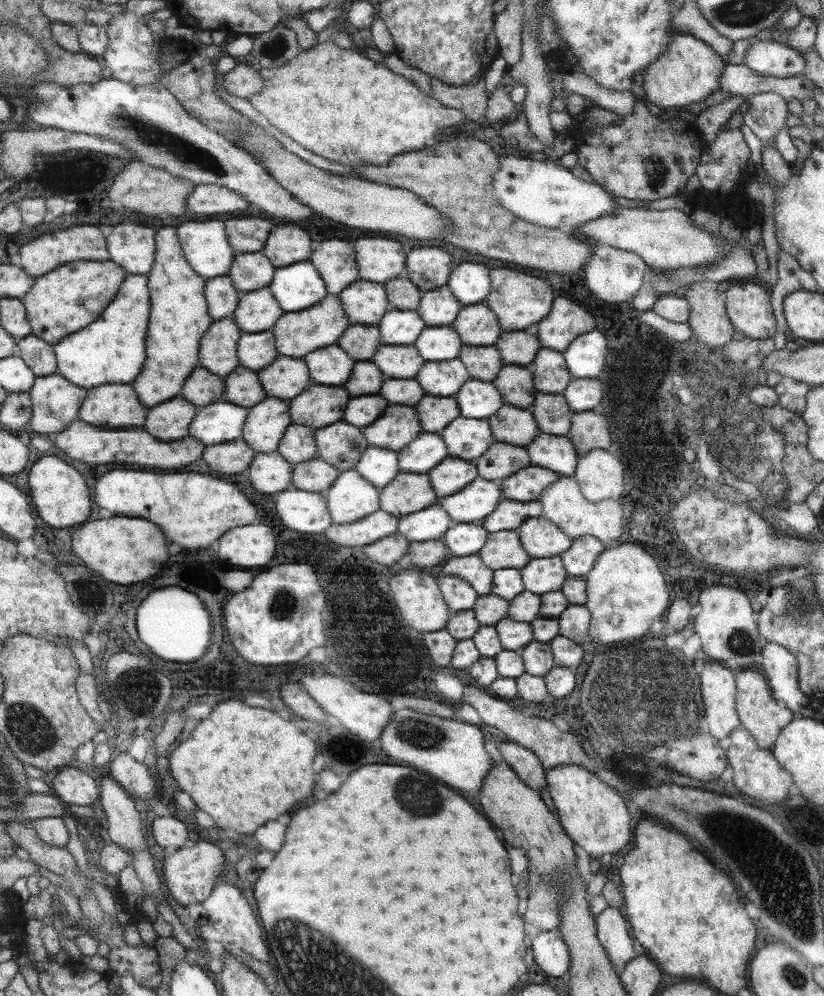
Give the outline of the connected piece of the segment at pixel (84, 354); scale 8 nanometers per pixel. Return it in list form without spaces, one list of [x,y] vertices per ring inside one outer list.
[[[130,274],[120,288],[117,300],[113,301],[99,320],[87,328],[70,334],[54,345],[58,358],[59,374],[84,389],[97,388],[101,384],[131,384],[141,374],[147,360],[147,336],[152,317],[152,294],[147,275]]]

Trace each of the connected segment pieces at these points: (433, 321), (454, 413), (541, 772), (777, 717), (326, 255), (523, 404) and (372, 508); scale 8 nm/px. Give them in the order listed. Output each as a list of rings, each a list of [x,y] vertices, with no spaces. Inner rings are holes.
[[[446,284],[423,292],[417,312],[426,326],[451,325],[462,306]]]
[[[424,395],[414,407],[423,432],[438,433],[460,416],[454,397]]]
[[[511,741],[499,742],[497,748],[502,760],[512,766],[521,782],[526,783],[533,790],[546,788],[546,770],[542,768],[538,758],[530,750]]]
[[[751,669],[739,670],[735,675],[736,681],[736,713],[739,715],[741,724],[756,739],[756,745],[770,750],[772,744],[779,736],[779,732],[793,718],[794,714],[779,704],[772,697],[767,679]]]
[[[327,240],[314,251],[310,261],[320,270],[329,294],[339,295],[360,280],[355,242]]]
[[[503,364],[492,382],[502,394],[505,404],[526,410],[533,405],[538,393],[532,371],[527,370],[526,366]]]
[[[357,470],[342,472],[326,493],[327,504],[337,524],[351,524],[380,509],[380,491]]]

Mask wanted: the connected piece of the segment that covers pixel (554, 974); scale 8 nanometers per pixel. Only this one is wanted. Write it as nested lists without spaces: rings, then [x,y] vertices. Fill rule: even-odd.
[[[557,928],[539,932],[531,942],[531,952],[535,963],[549,980],[564,977],[569,969],[569,951]]]

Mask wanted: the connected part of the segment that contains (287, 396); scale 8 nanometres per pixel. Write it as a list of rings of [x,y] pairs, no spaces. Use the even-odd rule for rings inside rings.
[[[280,355],[276,361],[259,370],[261,382],[269,397],[290,402],[313,384],[312,372],[304,358]]]

